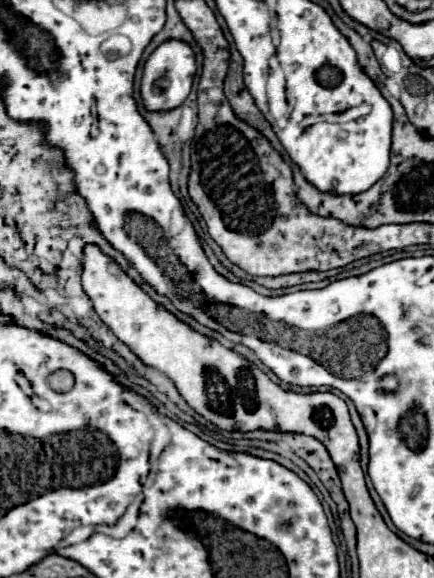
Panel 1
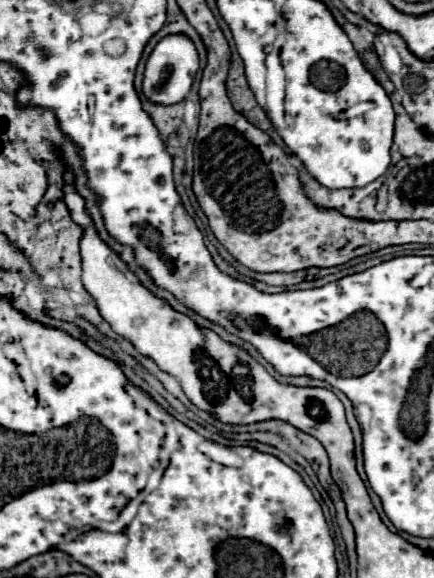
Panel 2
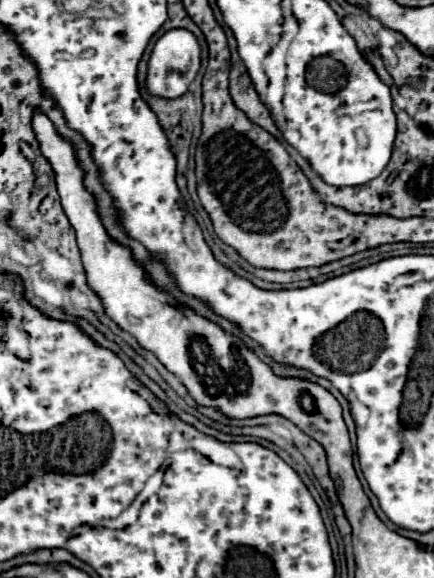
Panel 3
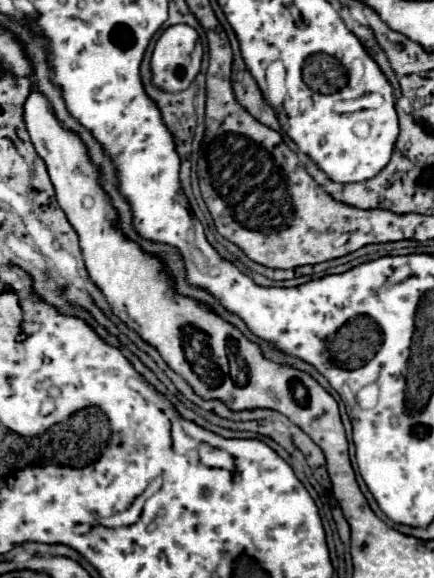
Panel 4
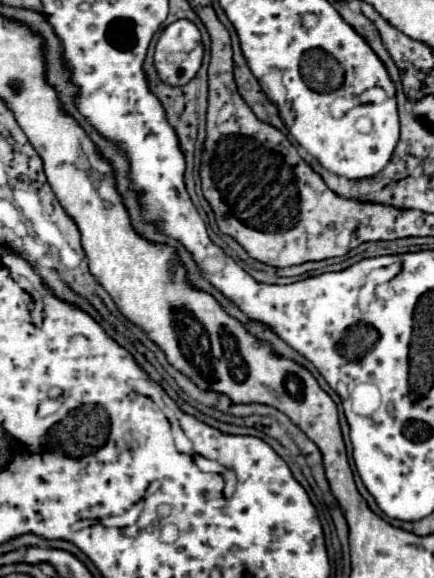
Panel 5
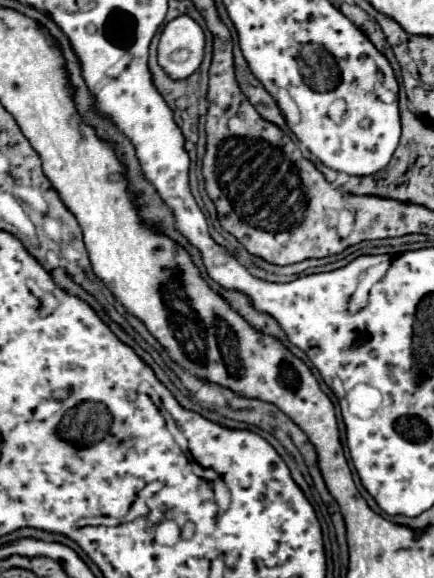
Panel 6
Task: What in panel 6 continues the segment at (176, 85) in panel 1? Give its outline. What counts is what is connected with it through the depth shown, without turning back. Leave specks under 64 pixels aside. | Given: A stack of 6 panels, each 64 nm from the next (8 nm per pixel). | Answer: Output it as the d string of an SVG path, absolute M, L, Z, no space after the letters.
M190 16L168 22L158 42L158 64L172 80L192 76L204 56L204 32Z

